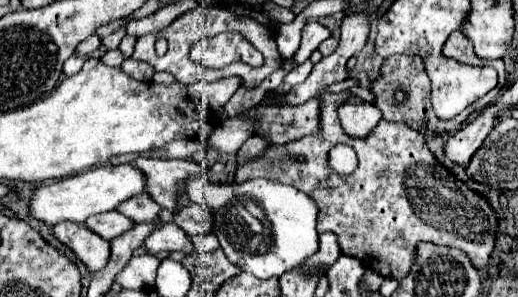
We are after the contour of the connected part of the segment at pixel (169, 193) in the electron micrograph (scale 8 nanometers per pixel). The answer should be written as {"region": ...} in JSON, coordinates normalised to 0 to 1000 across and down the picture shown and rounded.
{"region":[[[263,535],[259,562],[270,562],[286,589],[286,650],[301,684],[320,704],[344,697],[344,616],[359,616],[365,599],[382,593],[388,569],[382,549],[363,535]]]}

